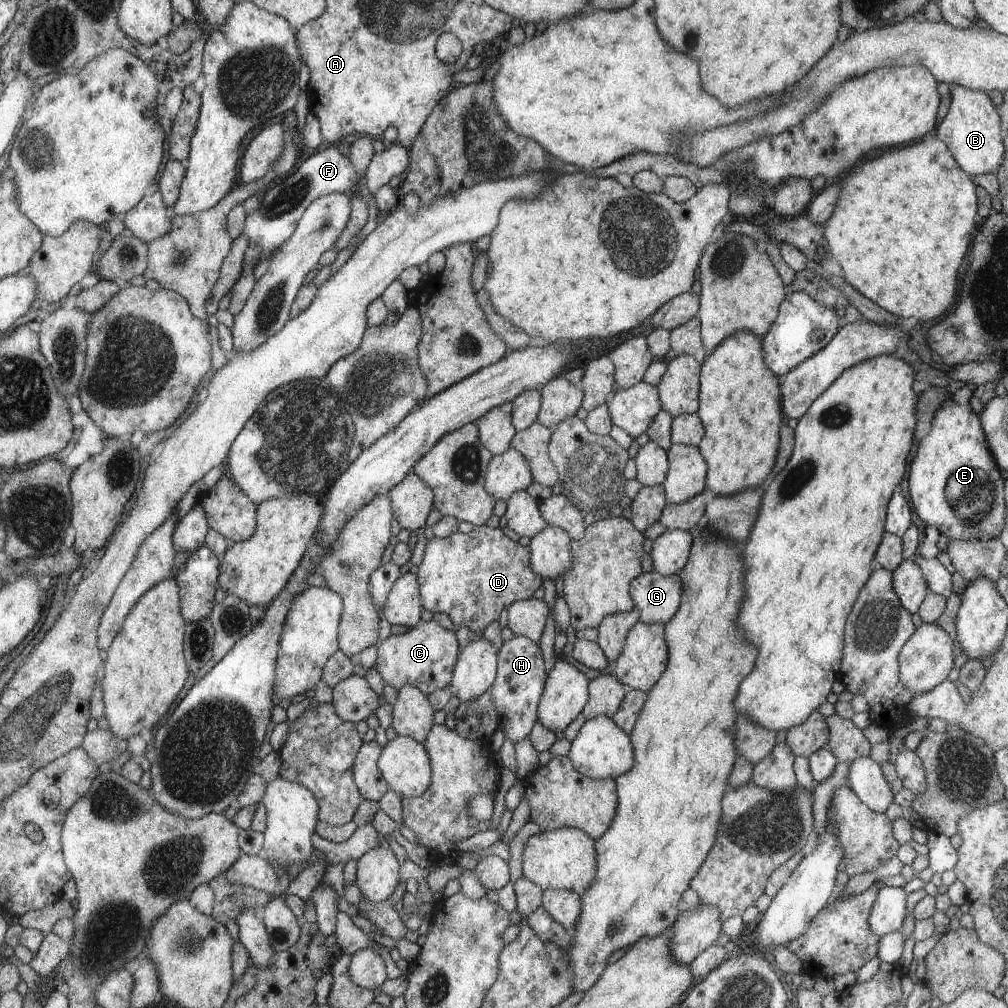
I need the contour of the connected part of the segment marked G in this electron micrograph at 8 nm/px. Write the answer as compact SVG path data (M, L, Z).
M656 571L645 572L632 580L630 584L630 596L634 601L635 608L639 610L639 620L648 624L663 624L679 610L682 604L683 581L680 575L664 576Z

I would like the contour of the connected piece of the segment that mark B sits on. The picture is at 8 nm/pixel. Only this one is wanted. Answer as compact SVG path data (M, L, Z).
M962 85L951 86L951 107L936 129L936 137L947 143L950 154L964 172L972 178L994 173L1004 160L1004 132L998 107L988 93L970 90Z

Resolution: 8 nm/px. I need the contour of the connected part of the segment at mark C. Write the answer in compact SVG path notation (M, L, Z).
M437 621L420 622L420 626L409 629L406 634L391 633L377 645L378 657L375 668L384 682L400 690L402 686L417 686L425 695L444 689L454 680L454 668L458 660L458 638L454 632L442 628Z

